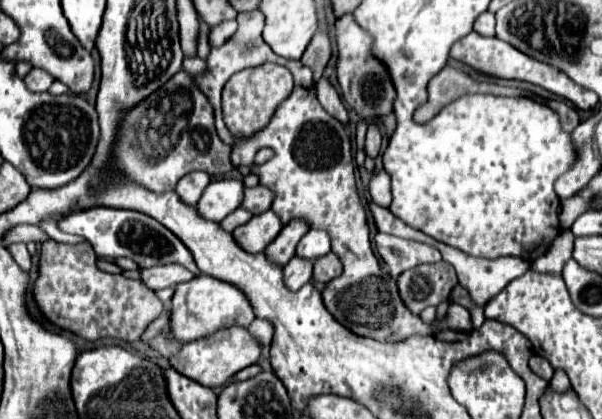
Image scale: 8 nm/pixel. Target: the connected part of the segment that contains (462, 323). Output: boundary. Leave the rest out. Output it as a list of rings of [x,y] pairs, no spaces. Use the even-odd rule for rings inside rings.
[[[450,303],[448,313],[446,313],[446,321],[448,321],[448,327],[450,327],[450,329],[456,329],[456,331],[472,331],[470,313],[468,313],[468,309],[462,307],[462,305]]]

